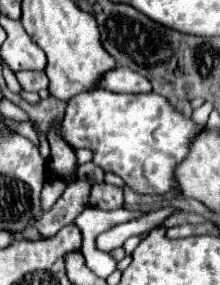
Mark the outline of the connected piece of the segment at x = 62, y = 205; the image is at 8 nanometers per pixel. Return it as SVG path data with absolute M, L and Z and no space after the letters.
M77 179L71 185L67 185L67 189L55 201L55 205L49 211L45 211L41 217L37 217L35 227L39 229L39 233L43 237L51 237L63 225L73 223L73 219L87 207L89 187L91 185L87 181L83 181L83 179Z

